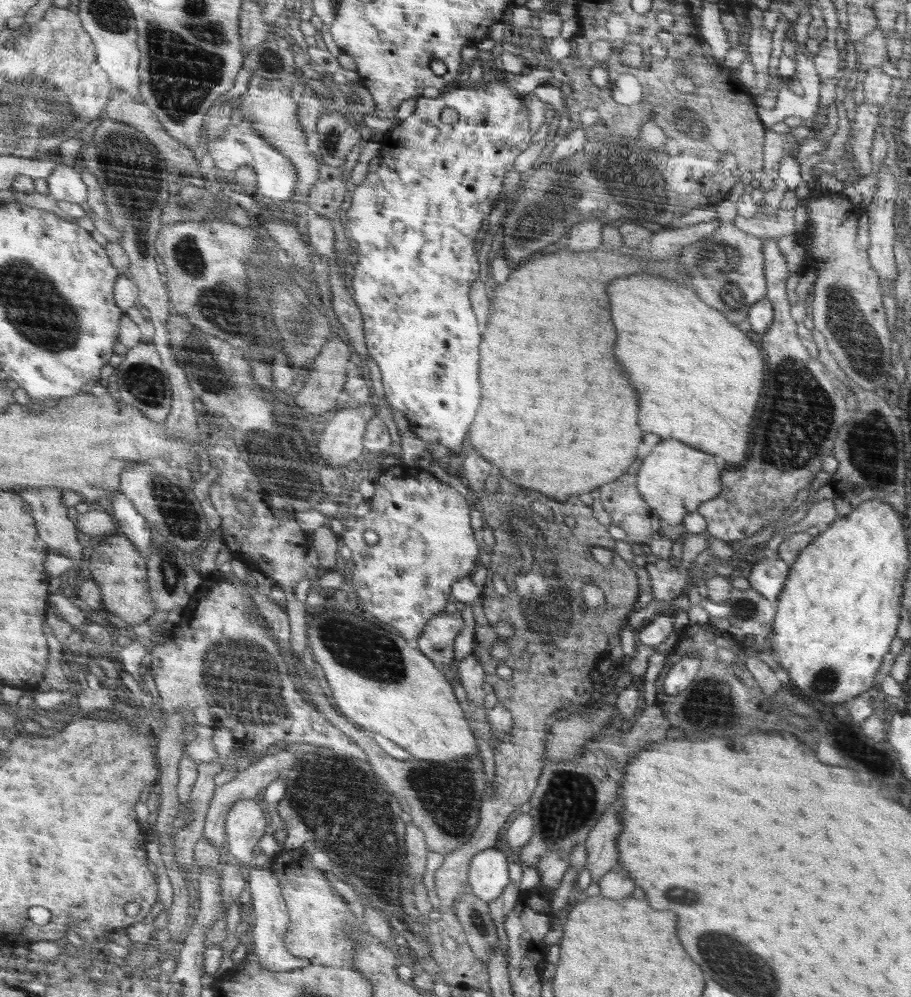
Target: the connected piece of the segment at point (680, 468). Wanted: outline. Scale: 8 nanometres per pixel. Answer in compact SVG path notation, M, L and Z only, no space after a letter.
M664 440L652 447L652 452L642 460L638 475L638 488L661 520L672 526L682 524L684 516L696 512L703 503L720 494L720 470L711 453L682 444L678 440Z

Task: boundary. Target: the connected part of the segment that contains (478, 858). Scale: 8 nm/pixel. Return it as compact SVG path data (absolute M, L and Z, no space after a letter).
M500 848L488 849L474 855L468 873L469 887L471 888L471 891L479 899L482 899L487 903L498 898L498 896L502 894L504 887L512 882L512 880L510 880L510 868L508 868L508 864L512 862L513 858L513 855L508 855L508 852L500 851Z

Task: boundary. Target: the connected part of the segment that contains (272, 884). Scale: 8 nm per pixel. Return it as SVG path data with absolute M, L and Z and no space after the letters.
M258 865L246 870L247 886L253 901L253 916L255 927L253 929L255 952L262 967L276 972L289 971L305 965L305 961L292 956L286 951L284 938L290 925L289 912L283 899L279 878L271 866Z

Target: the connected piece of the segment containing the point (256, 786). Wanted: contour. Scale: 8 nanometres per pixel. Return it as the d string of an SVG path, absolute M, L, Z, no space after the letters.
M286 750L280 751L277 754L262 756L260 760L251 763L251 765L245 769L239 771L232 781L222 786L218 786L213 803L211 804L211 809L207 816L204 837L210 838L214 843L214 846L221 849L224 848L224 844L229 840L227 831L229 814L236 804L238 804L240 800L252 800L256 798L257 794L262 789L266 789L270 782L277 780L278 775L282 772L285 773L289 768L292 768L292 765L298 756L299 755L294 755Z

